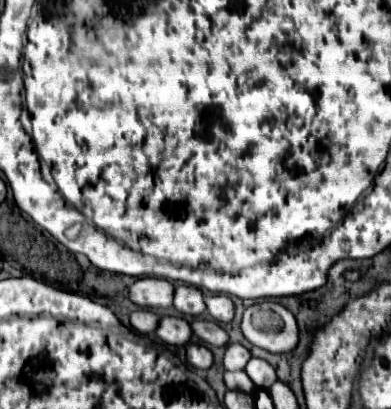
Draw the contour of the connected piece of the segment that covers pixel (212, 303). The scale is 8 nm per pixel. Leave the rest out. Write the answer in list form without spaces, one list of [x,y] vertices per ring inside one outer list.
[[[206,295],[206,309],[210,313],[212,319],[220,321],[220,323],[228,323],[234,317],[234,305],[226,295]]]

